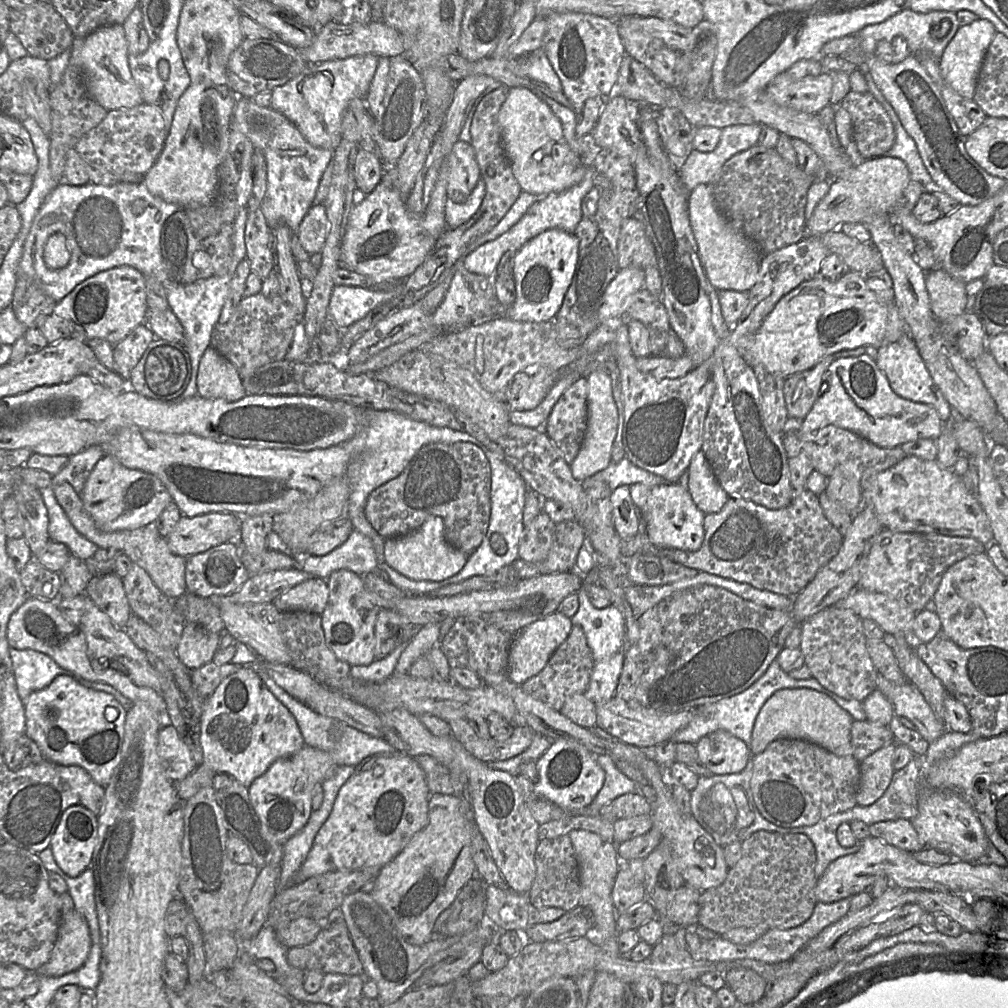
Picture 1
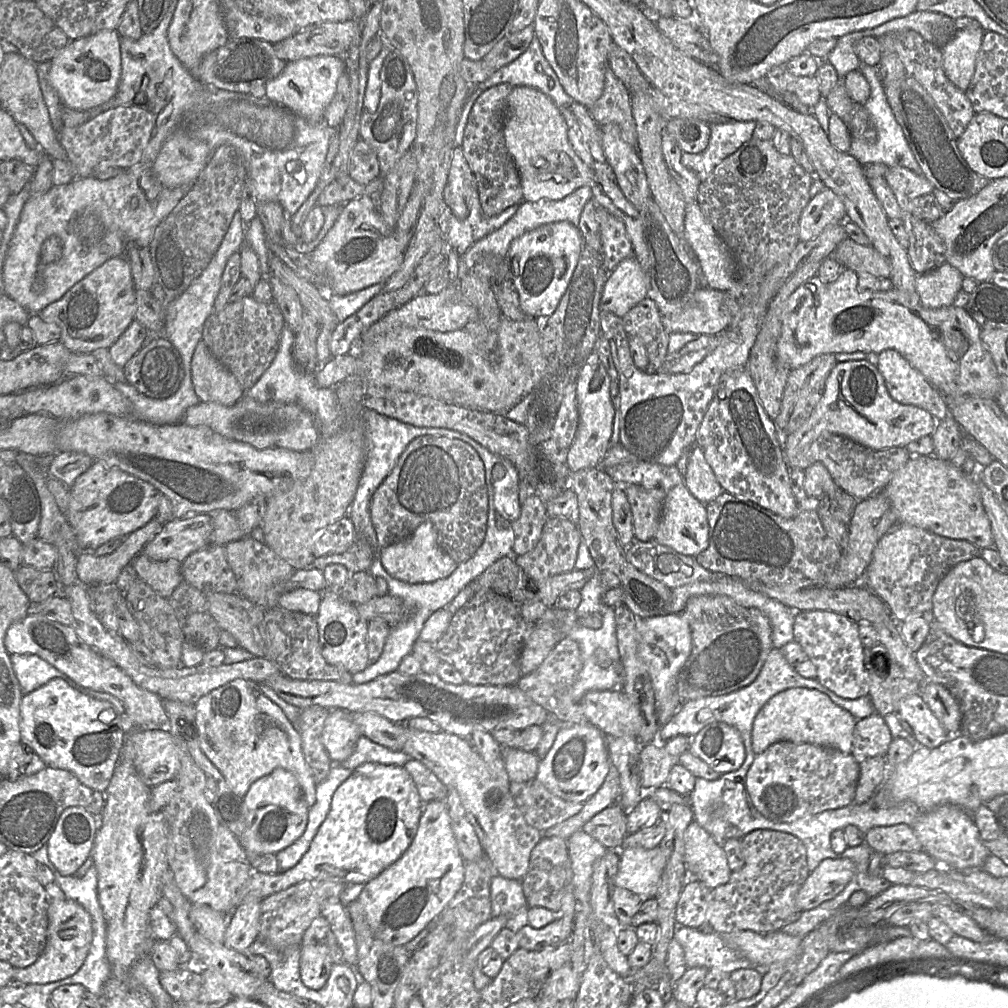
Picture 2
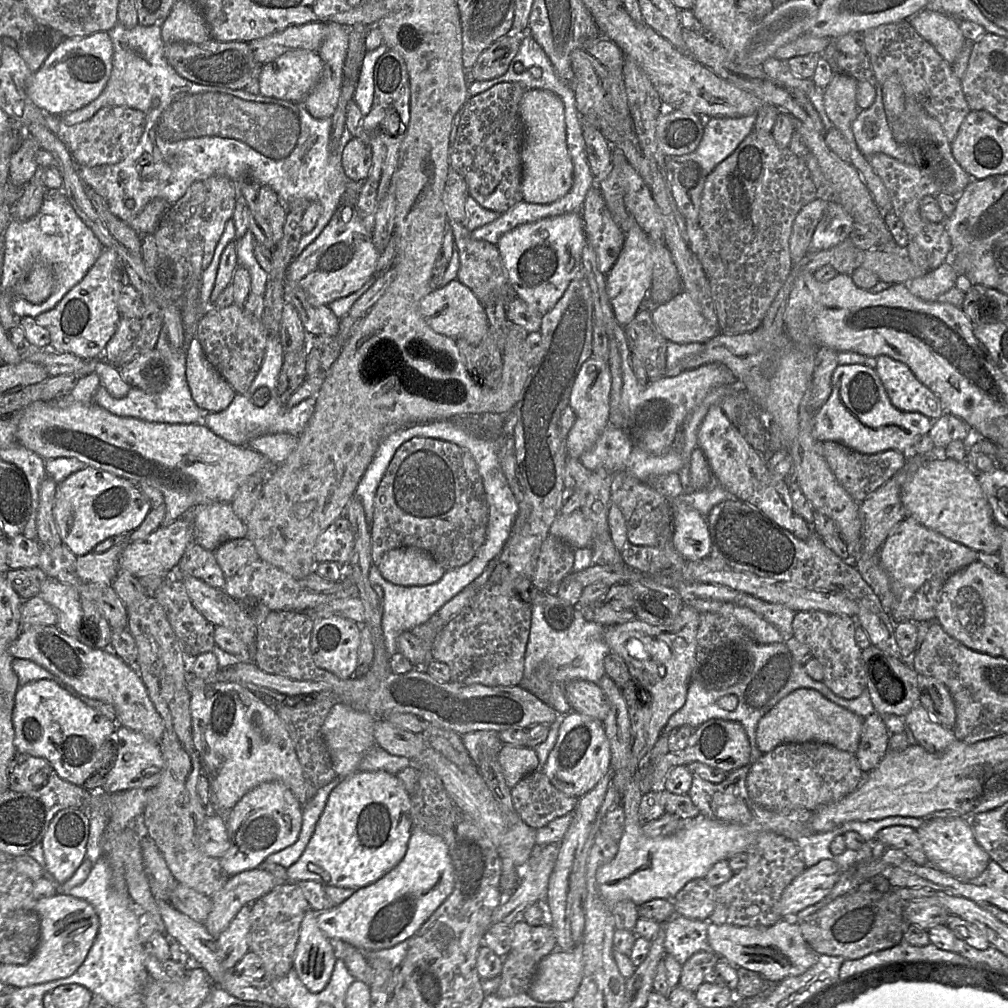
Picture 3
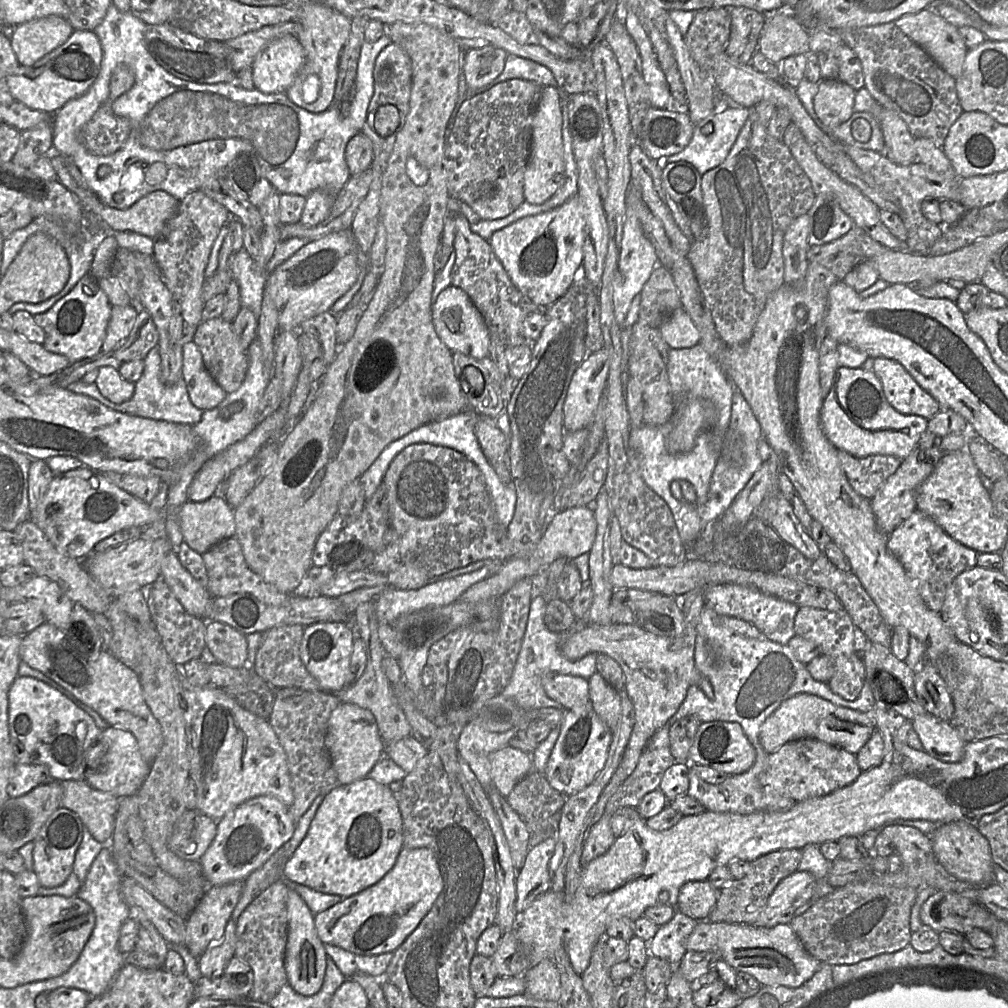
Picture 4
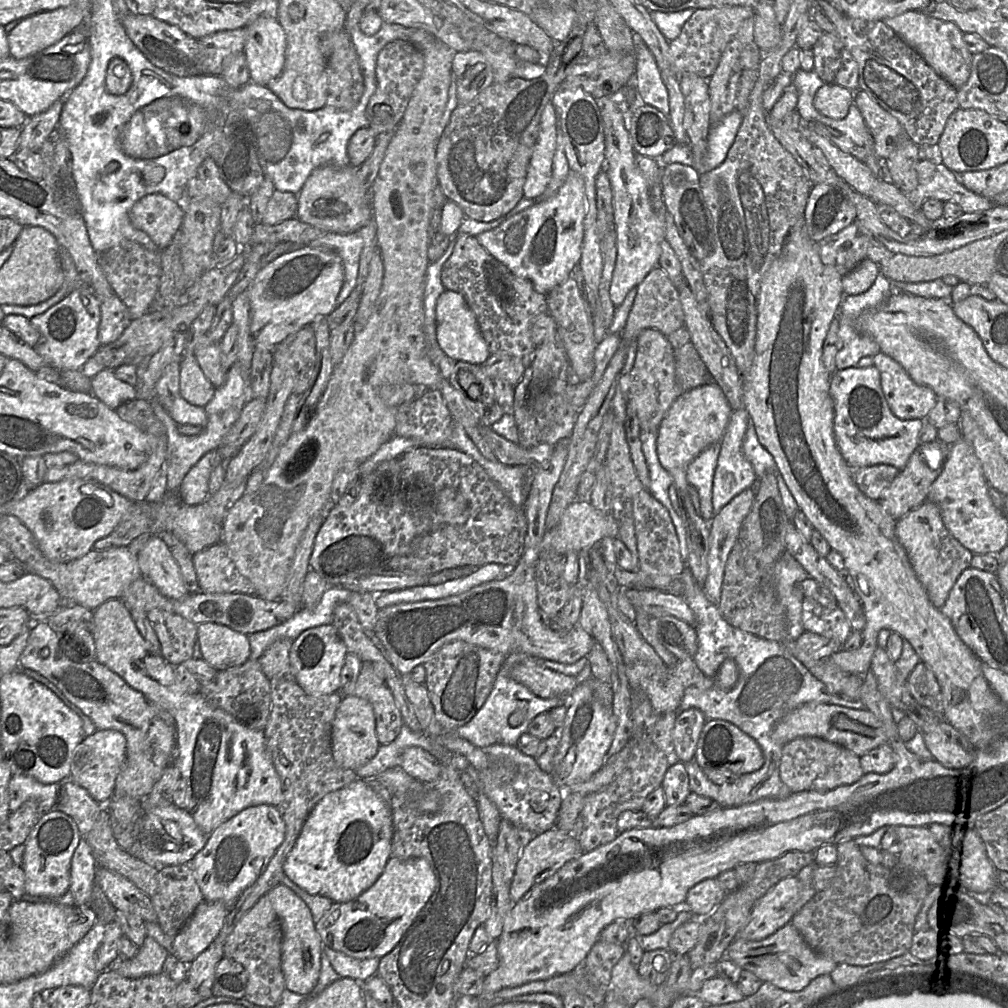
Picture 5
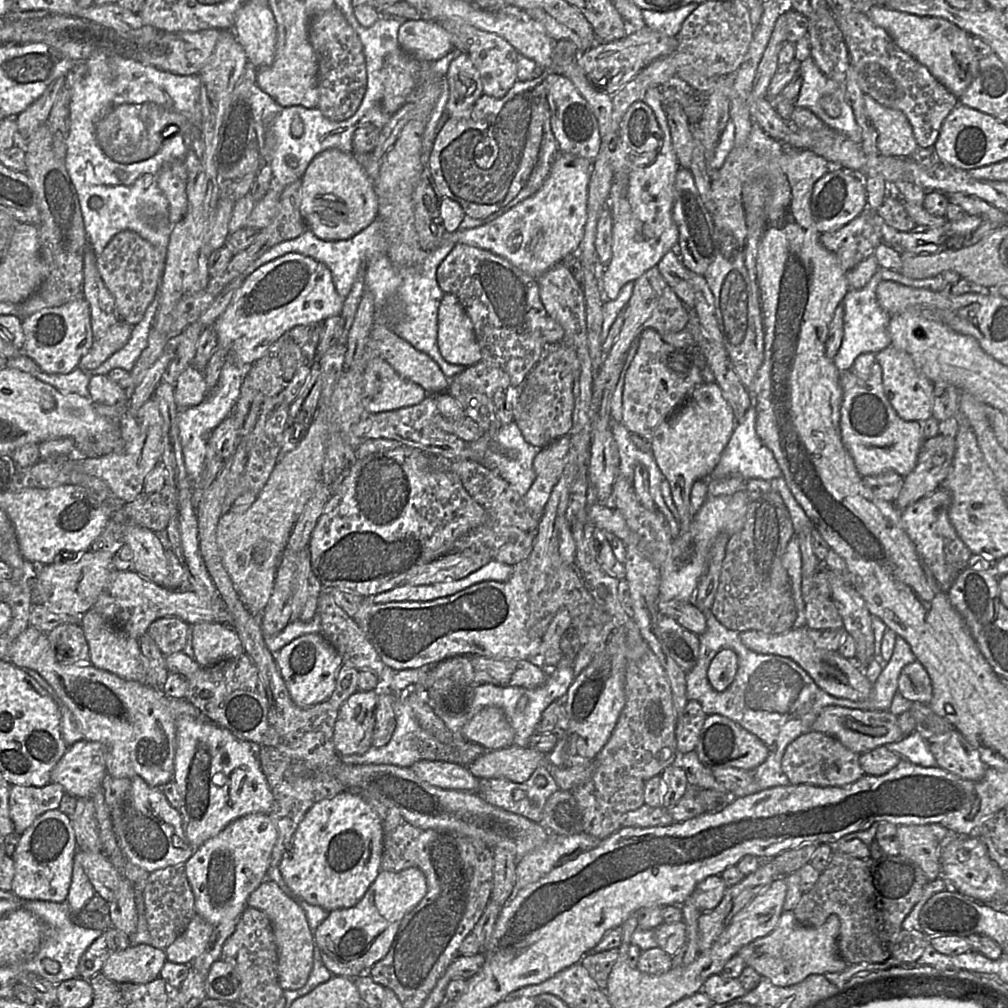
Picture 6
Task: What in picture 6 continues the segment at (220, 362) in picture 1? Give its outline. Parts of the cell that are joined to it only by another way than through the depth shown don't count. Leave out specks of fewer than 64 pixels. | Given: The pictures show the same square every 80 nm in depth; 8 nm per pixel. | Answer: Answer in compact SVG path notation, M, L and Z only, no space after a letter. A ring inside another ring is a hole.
M189 365L178 377L174 398L179 410L202 403L209 395L203 371Z

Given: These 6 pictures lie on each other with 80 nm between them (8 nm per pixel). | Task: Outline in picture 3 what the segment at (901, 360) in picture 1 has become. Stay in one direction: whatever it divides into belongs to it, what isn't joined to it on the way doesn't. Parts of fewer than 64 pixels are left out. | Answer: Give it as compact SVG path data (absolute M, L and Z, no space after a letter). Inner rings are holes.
M886 355L876 358L875 370L895 408L921 413L931 420L945 413L938 396L922 384L906 364Z

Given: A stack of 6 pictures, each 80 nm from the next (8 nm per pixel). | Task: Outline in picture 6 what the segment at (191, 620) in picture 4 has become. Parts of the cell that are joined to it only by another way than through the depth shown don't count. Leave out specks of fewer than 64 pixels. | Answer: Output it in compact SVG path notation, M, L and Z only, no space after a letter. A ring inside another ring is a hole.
M163 617L153 621L147 634L164 656L182 652L187 644L190 625L178 617Z

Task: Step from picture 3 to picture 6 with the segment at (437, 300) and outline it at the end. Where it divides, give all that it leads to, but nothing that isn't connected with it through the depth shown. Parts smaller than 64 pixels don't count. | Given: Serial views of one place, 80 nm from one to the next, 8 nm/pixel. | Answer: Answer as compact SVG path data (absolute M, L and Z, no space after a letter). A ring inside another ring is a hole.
M444 293L438 309L437 343L441 355L466 367L482 360L473 324L459 299Z

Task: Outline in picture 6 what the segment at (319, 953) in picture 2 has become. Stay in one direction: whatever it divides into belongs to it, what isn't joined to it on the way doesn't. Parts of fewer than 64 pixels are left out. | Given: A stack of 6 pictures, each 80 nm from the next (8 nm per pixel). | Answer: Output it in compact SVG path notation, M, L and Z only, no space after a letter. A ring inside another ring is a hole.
M264 879L253 891L247 906L264 912L270 920L278 953L278 981L284 990L300 989L307 982L313 967L314 933L300 904L283 892L277 883Z

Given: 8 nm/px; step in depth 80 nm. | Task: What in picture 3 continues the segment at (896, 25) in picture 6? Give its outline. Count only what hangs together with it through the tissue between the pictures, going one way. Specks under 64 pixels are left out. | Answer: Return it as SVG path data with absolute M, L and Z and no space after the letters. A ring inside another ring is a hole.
M923 9L906 20L949 64L955 61L966 41L957 19L944 13Z

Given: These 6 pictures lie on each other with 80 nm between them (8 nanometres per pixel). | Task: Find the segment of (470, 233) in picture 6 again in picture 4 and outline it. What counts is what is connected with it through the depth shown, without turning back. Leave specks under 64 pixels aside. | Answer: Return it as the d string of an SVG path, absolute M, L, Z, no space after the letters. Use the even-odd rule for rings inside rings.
M577 194L555 209L526 216L494 232L488 242L513 284L536 305L549 307L570 289L574 274L582 265L584 224L583 206Z

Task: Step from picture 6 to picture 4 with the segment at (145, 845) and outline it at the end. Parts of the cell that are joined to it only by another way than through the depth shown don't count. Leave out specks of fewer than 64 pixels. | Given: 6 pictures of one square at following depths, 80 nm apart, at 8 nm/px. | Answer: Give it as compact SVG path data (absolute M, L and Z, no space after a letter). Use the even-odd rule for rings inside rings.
M187 809L173 826L169 849L183 859L199 860L216 835L217 822L197 809Z

